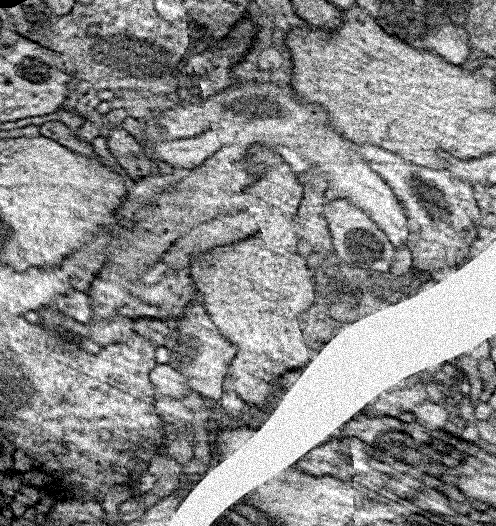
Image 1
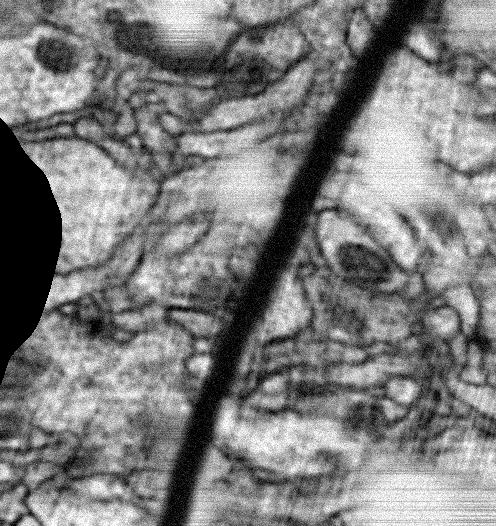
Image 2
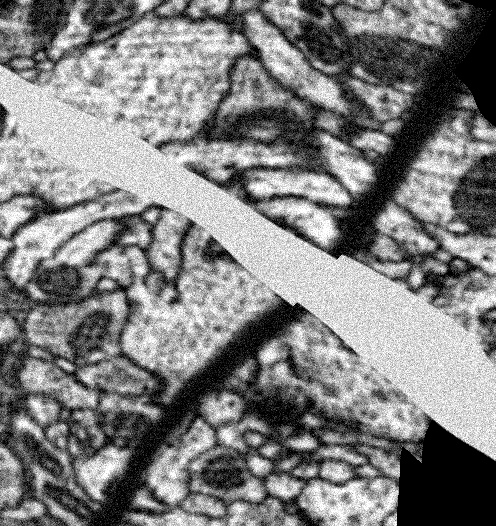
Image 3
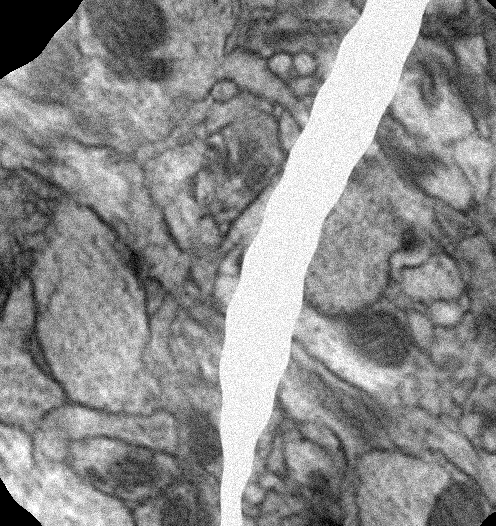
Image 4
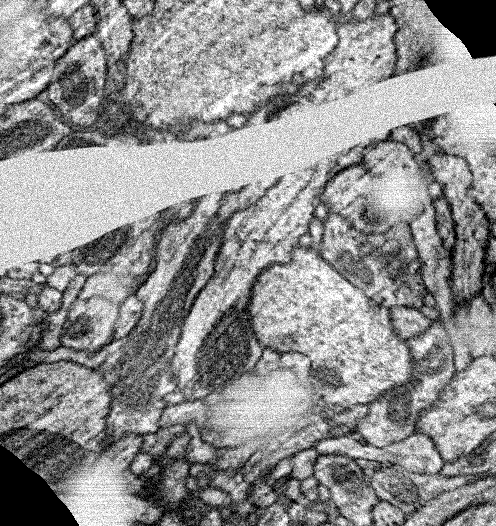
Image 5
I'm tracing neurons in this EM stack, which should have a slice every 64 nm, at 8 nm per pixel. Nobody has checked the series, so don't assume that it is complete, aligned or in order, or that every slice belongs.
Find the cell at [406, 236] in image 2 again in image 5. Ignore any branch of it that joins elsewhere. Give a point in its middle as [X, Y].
[394, 163]

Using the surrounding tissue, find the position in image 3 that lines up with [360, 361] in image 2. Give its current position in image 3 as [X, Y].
[81, 382]

